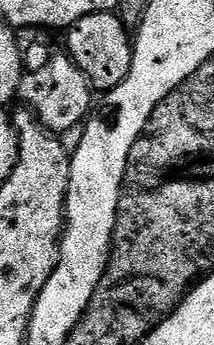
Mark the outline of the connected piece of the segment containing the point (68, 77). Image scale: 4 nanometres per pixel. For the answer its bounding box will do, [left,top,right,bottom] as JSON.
[18,54,94,134]

